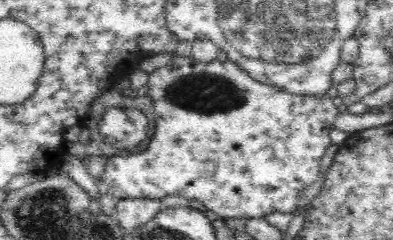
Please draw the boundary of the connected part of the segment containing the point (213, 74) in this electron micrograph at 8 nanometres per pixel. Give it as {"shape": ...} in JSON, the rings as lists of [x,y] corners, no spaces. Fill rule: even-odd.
{"shape":[[[173,54],[170,62],[164,67],[157,69],[149,74],[148,96],[153,99],[155,117],[155,134],[151,138],[149,145],[145,147],[143,152],[137,154],[124,154],[109,157],[105,166],[105,172],[102,179],[105,184],[109,185],[110,193],[118,199],[125,198],[151,198],[164,200],[168,195],[181,195],[187,199],[201,201],[208,210],[213,210],[221,218],[261,218],[273,212],[287,212],[290,215],[298,206],[300,197],[304,191],[312,186],[317,180],[321,170],[321,159],[325,156],[327,148],[332,145],[330,142],[330,133],[334,130],[334,123],[339,110],[333,103],[333,99],[323,96],[309,96],[305,94],[291,94],[285,92],[273,84],[261,84],[253,78],[249,78],[246,72],[230,61],[223,62],[217,59],[213,62],[199,62],[192,56],[180,57]]]}

